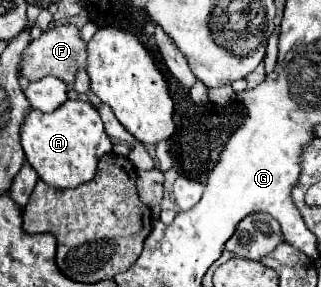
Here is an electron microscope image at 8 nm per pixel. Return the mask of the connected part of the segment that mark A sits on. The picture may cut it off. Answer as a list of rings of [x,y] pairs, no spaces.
[[[71,99],[53,113],[31,109],[21,127],[21,145],[25,159],[35,167],[39,179],[57,189],[71,189],[93,181],[99,159],[113,149],[99,111],[91,103]]]

